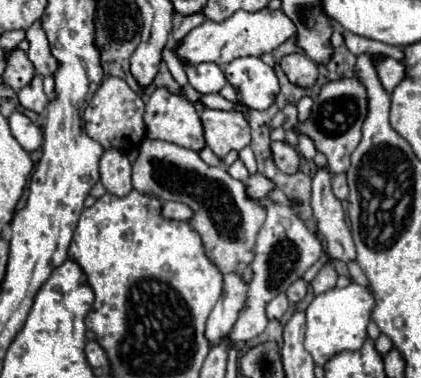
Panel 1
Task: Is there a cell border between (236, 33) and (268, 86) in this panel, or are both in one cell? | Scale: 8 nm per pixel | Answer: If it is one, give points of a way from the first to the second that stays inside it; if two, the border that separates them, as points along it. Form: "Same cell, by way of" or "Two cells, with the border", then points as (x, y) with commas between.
Two cells, with the border (223, 68), (227, 64), (233, 62), (233, 60), (236, 60), (237, 58), (244, 58), (249, 56), (261, 57)

